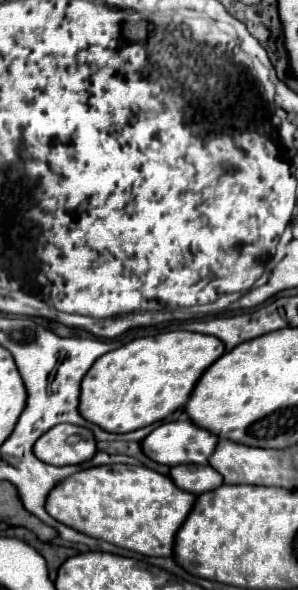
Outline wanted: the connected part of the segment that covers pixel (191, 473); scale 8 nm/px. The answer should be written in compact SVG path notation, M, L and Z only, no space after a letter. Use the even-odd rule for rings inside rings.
M178 465L170 471L172 481L188 493L206 493L206 489L216 489L222 485L222 475L210 465Z

